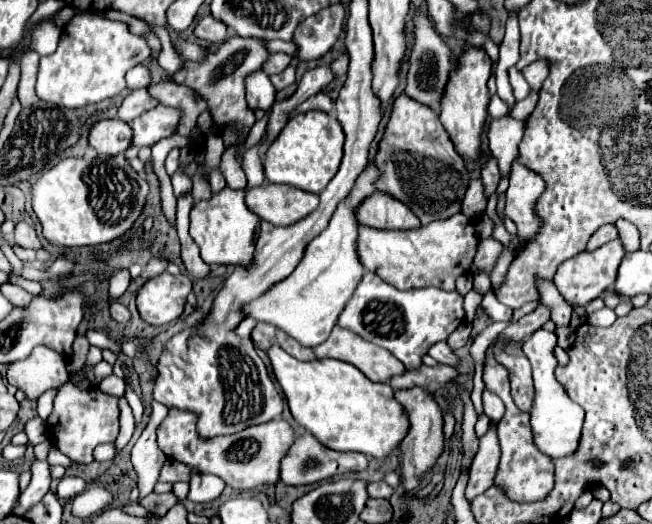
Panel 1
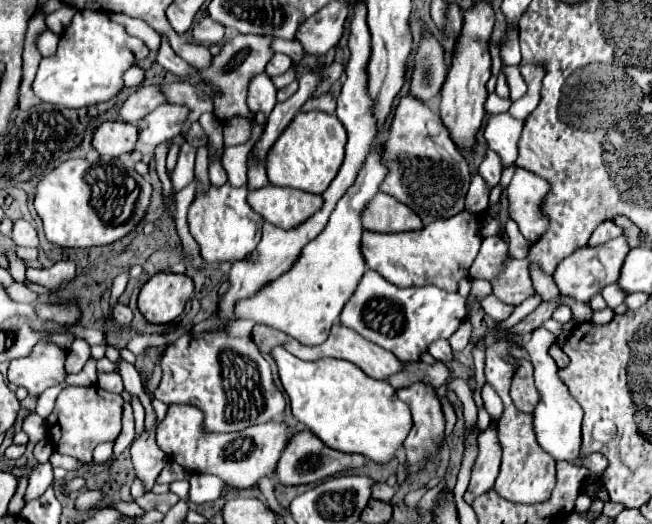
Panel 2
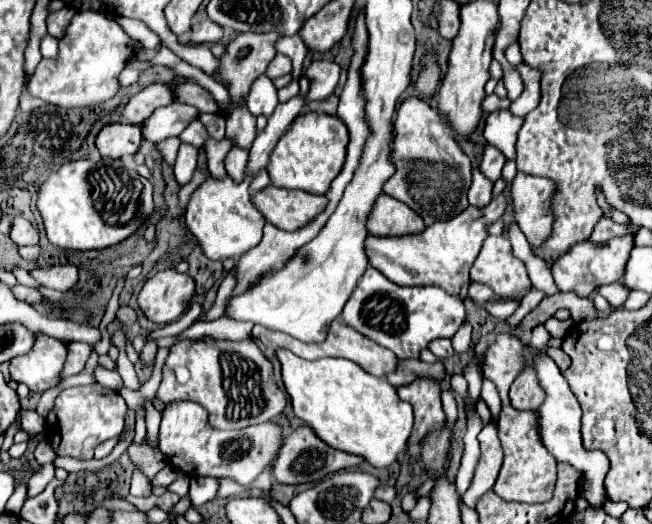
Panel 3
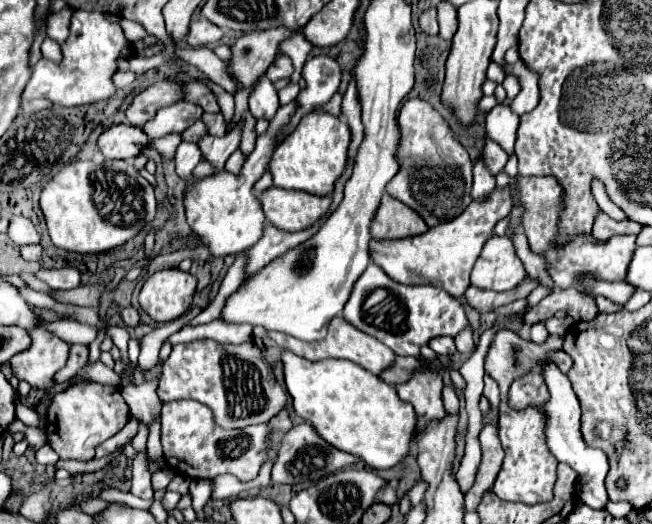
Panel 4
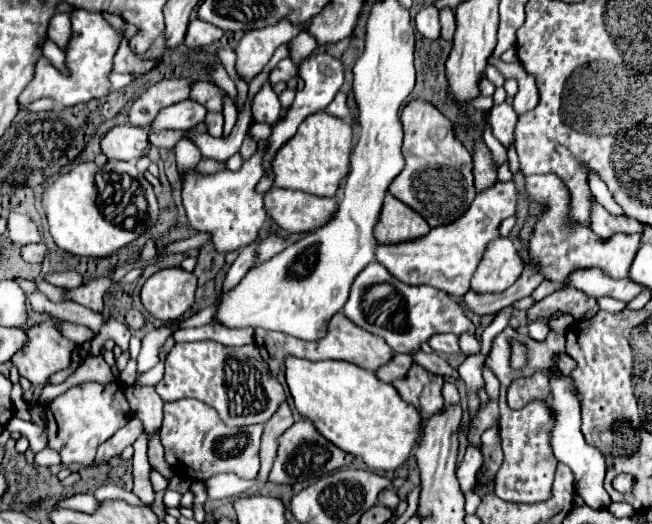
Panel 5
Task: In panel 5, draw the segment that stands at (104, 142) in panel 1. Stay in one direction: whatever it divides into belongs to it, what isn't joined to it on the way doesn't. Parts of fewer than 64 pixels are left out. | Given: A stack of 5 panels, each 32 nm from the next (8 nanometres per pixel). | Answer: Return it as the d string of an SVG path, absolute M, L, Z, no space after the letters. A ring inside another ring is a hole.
M126 124L108 130L100 140L100 148L106 158L136 160L150 150L150 142L148 142L148 134L142 132L142 128L134 128Z

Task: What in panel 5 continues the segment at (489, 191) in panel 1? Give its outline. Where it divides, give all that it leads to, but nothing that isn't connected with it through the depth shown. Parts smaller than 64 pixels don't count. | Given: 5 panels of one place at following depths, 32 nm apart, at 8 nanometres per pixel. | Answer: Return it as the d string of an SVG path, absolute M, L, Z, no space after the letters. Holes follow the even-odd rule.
M488 112L484 113L484 121L486 126L482 137L484 139L485 144L489 148L492 158L495 162L496 168L498 169L508 159L507 150L492 135L490 127L488 126Z

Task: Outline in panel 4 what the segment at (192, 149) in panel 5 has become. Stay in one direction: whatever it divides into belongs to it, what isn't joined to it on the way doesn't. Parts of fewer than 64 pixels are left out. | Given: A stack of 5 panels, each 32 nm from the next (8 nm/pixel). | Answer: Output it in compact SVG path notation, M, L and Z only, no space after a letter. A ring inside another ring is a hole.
M182 142L182 144L178 146L176 158L174 158L174 162L176 162L176 174L178 174L184 182L188 182L190 176L192 176L192 170L194 170L196 164L200 162L200 158L202 158L202 152L200 152L200 148L198 148L196 144Z

